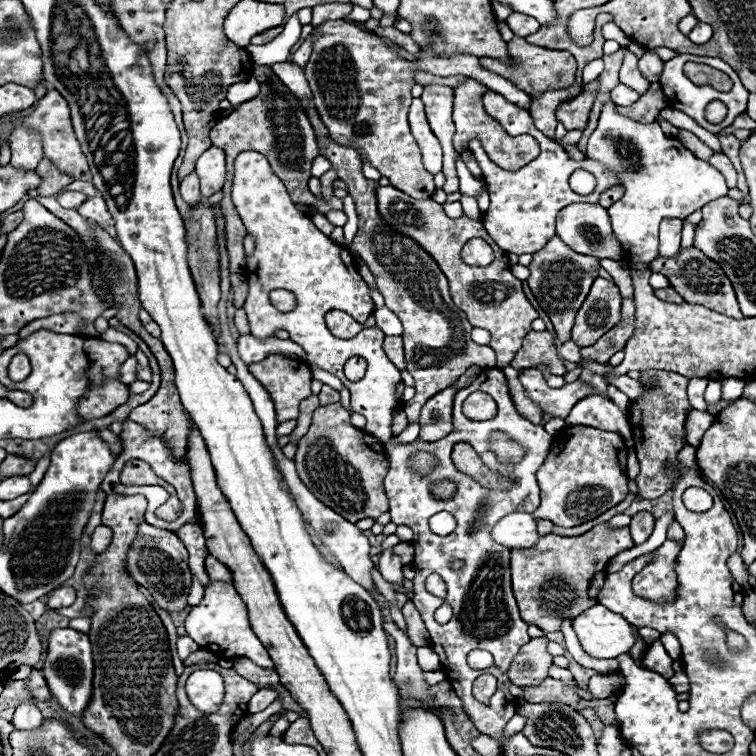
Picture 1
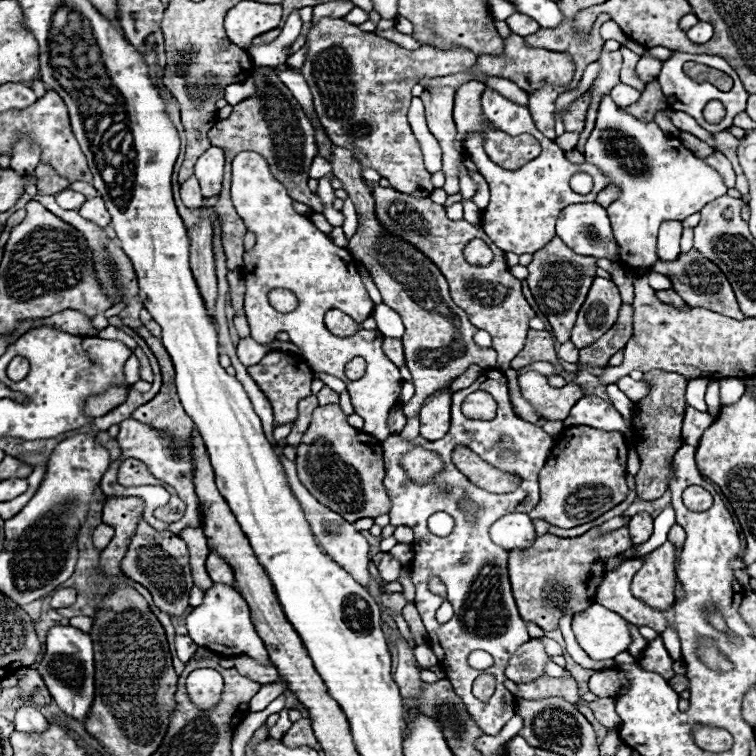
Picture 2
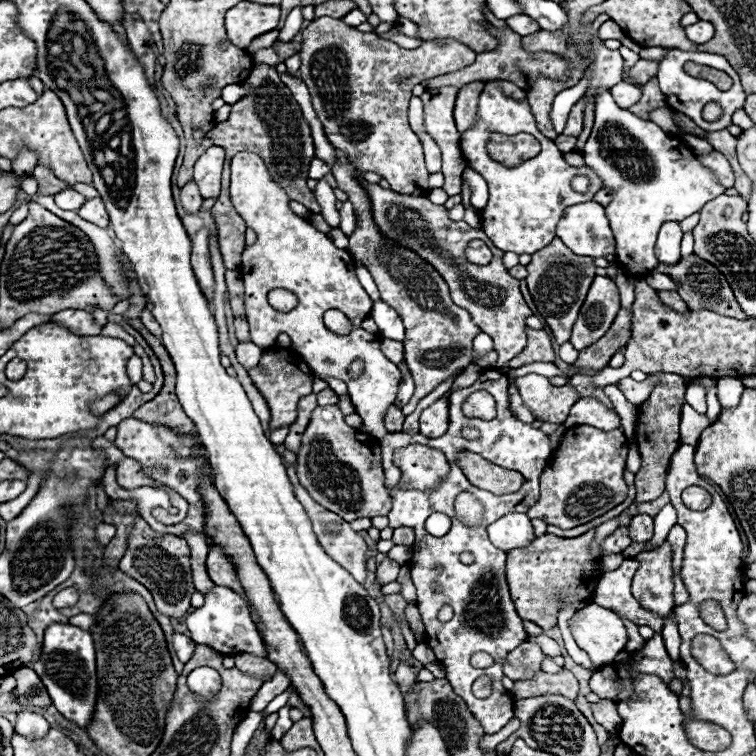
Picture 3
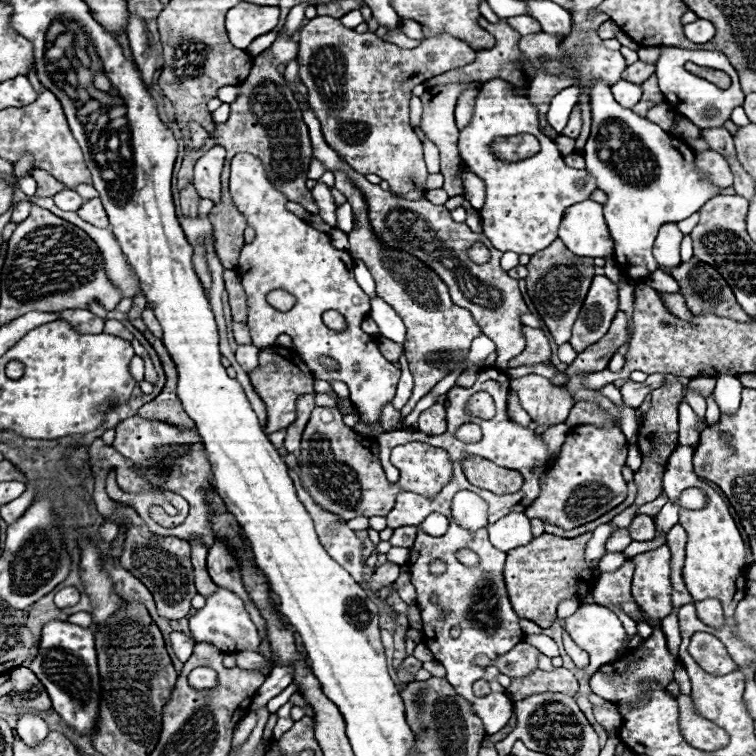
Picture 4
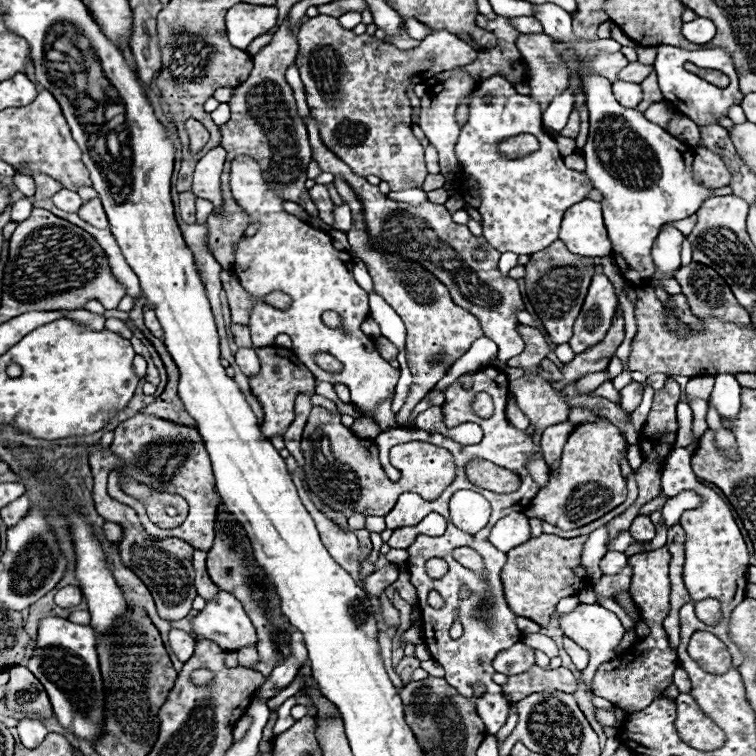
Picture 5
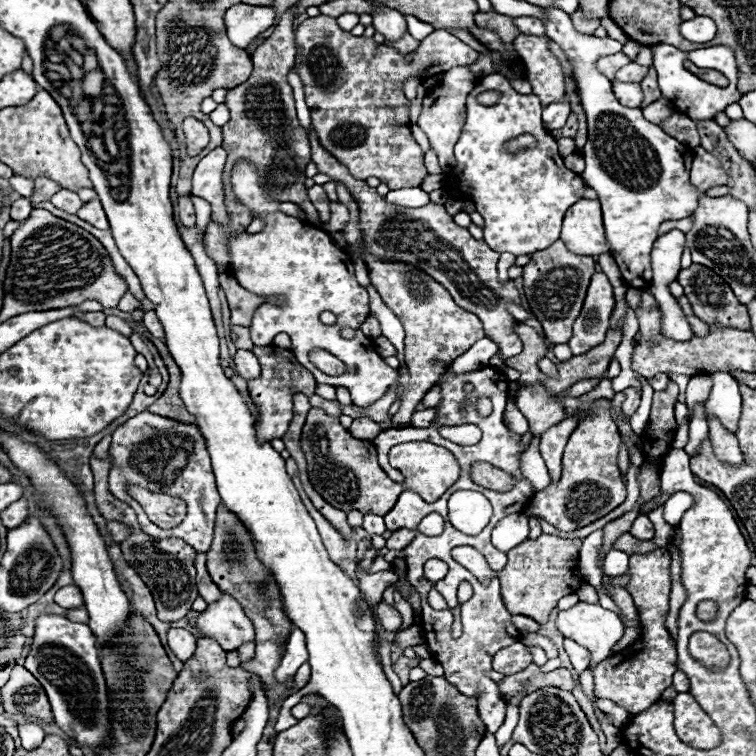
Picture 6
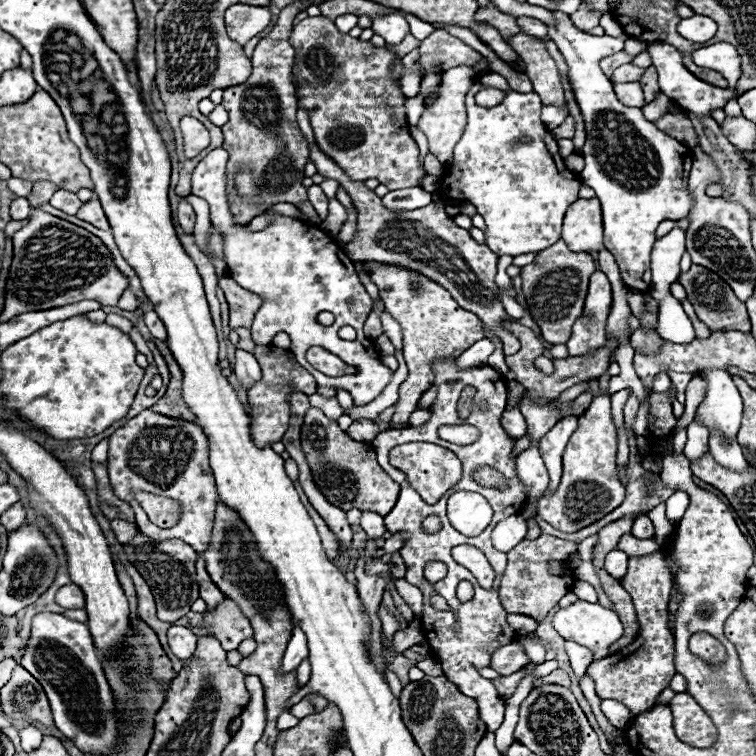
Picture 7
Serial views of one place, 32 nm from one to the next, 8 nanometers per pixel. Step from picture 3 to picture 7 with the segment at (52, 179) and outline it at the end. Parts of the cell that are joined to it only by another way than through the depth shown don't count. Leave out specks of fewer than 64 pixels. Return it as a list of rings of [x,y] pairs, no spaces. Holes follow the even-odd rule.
[[[36,182],[32,192],[26,196],[26,200],[30,202],[32,208],[38,208],[40,204],[46,204],[50,198],[52,198],[52,192],[56,192],[58,188],[54,184],[48,184],[48,182]]]

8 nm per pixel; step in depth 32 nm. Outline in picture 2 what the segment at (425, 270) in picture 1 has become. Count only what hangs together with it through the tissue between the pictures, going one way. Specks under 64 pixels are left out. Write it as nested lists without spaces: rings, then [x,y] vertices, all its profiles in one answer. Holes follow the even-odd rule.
[[[332,146],[332,172],[342,182],[342,188],[348,192],[358,214],[358,228],[356,234],[350,238],[348,250],[366,266],[384,298],[384,304],[396,310],[406,326],[402,342],[406,366],[412,372],[416,392],[414,398],[402,406],[402,410],[406,416],[414,416],[424,398],[464,374],[470,364],[494,368],[496,352],[480,350],[474,346],[472,336],[478,328],[470,322],[468,314],[450,300],[448,282],[444,280],[440,270],[428,258],[424,258],[422,252],[416,252],[416,248],[404,244],[402,240],[394,240],[378,226],[370,184],[362,178],[360,164],[356,164],[352,152]]]

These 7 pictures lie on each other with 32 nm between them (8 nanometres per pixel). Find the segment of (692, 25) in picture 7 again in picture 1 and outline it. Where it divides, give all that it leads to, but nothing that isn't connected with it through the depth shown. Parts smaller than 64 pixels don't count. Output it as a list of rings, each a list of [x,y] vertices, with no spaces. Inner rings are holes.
[[[698,22],[692,32],[688,34],[688,38],[694,42],[694,44],[704,44],[712,38],[712,26],[710,24],[704,24],[704,22]]]

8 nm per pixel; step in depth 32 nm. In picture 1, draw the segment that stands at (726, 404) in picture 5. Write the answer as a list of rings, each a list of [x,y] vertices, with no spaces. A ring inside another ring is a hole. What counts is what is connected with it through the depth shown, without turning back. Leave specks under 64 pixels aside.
[[[724,378],[722,380],[722,400],[734,402],[742,396],[742,390],[746,386],[746,380],[740,378]]]

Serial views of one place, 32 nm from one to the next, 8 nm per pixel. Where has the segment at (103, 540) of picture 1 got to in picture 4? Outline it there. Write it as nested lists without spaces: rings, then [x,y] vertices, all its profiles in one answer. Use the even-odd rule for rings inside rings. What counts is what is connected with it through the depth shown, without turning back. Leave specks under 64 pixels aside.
[[[104,522],[102,526],[100,526],[100,538],[104,540],[104,542],[112,542],[112,540],[116,540],[118,538],[118,532],[120,532],[120,528],[118,528],[118,524],[114,524],[114,522]]]

